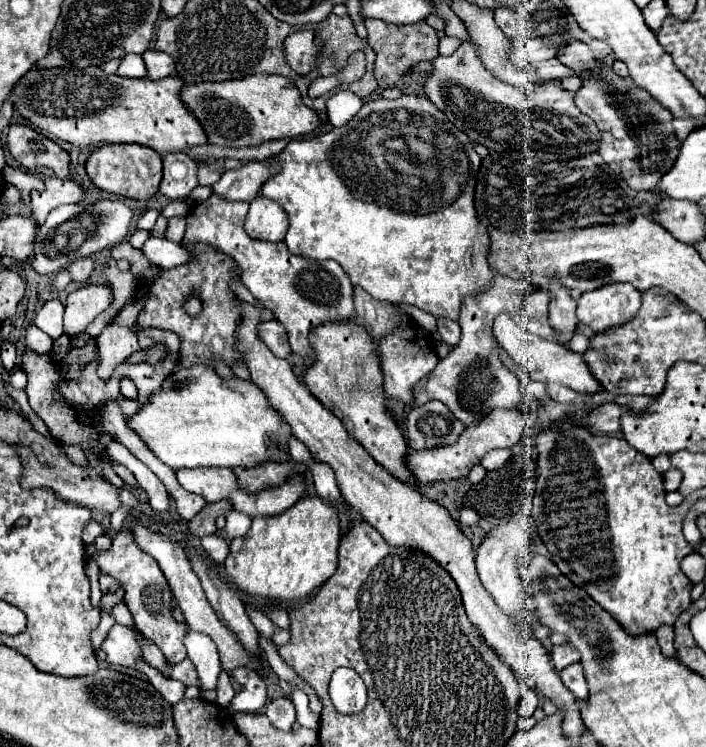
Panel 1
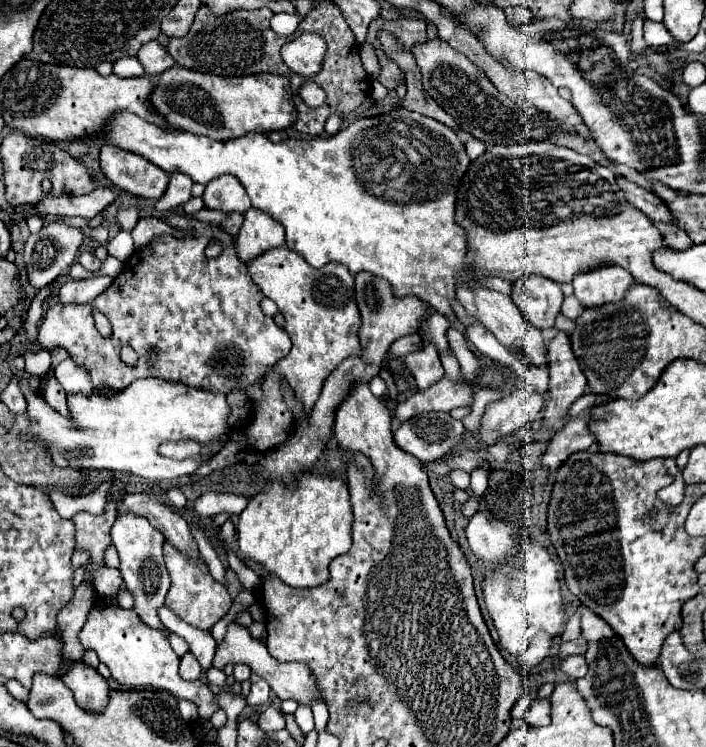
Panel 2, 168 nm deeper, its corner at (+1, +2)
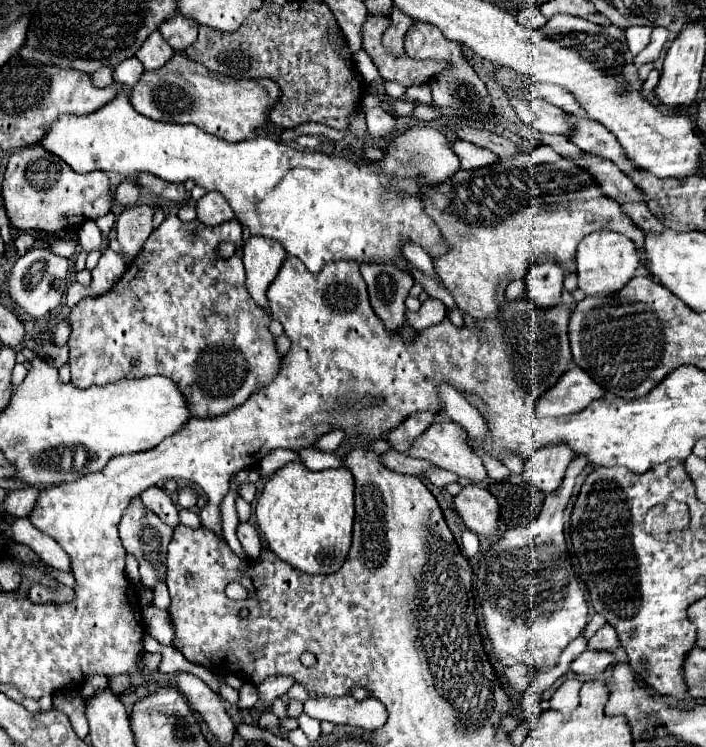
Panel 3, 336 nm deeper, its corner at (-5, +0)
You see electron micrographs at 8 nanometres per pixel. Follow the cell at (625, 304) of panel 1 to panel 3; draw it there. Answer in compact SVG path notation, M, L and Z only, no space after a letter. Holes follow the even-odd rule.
M599 229L587 235L579 247L577 247L577 275L579 275L579 289L585 295L595 295L595 293L609 293L609 291L619 291L629 279L635 277L637 269L641 267L641 259L637 253L635 243L615 231L609 229Z

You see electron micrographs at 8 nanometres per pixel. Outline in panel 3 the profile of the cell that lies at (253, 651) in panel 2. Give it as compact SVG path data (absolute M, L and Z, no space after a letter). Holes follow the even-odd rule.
M351 695L335 697L335 699L309 697L309 701L305 703L305 713L319 721L361 727L365 731L375 731L387 723L385 707L375 697L367 697L363 701L357 701Z

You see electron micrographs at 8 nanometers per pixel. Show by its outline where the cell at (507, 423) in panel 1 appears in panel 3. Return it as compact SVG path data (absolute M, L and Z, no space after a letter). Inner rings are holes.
M581 367L569 369L553 389L549 389L537 403L539 417L561 417L583 411L591 401L603 399L605 391L589 379Z

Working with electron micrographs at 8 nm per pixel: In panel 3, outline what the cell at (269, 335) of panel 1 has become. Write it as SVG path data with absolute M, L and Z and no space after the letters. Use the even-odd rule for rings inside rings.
M169 215L145 241L141 253L135 257L135 261L127 267L127 271L123 273L123 277L115 283L115 287L101 295L101 297L89 297L83 299L75 305L75 309L71 309L67 321L71 323L71 339L69 339L69 365L71 365L71 383L79 389L91 387L95 385L107 385L107 383L115 383L121 379L135 379L135 377L149 377L149 375L163 375L169 377L171 381L175 381L175 385L179 387L179 391L183 391L183 395L187 395L187 401L191 403L191 415L193 417L215 417L215 415L223 415L225 411L231 411L233 407L241 405L253 391L261 389L263 385L267 385L275 373L279 373L281 367L281 357L275 351L275 337L269 333L269 313L259 309L253 299L249 297L247 289L245 289L245 269L243 269L243 261L241 255L233 255L229 259L221 259L217 257L217 247L221 243L239 243L241 241L241 225L233 219L227 221L223 225L217 227L207 227L203 223L199 223L197 219L191 223L183 223L181 219L177 219L175 215Z

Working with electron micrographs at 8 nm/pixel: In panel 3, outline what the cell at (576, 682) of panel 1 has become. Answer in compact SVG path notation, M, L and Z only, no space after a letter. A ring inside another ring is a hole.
M583 651L571 663L571 671L575 675L595 675L595 673L605 671L613 663L615 663L615 657L609 651Z

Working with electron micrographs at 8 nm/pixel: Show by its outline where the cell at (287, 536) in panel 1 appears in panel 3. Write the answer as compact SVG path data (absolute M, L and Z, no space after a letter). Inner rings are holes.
M291 461L277 469L267 479L255 507L257 527L269 549L309 575L339 571L351 547L353 487L355 479L347 467L309 471L301 461Z

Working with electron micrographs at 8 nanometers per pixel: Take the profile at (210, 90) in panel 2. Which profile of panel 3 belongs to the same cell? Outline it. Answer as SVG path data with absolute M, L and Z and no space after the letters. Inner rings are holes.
M173 55L161 69L145 71L139 83L131 89L129 101L137 113L171 123L193 123L203 131L225 141L243 141L267 121L269 107L281 97L281 90L271 79L237 79L213 73L203 65Z

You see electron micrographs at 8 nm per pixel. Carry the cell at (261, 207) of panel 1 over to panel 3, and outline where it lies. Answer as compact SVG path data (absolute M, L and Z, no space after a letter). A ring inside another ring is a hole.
M251 237L249 243L243 247L243 263L245 263L245 275L247 275L247 291L253 297L253 301L269 311L269 299L267 299L267 287L277 277L287 253L283 247L267 237Z

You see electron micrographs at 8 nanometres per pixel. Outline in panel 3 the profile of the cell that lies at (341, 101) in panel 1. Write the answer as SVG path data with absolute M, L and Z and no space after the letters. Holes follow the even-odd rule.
M301 135L301 137L295 137L293 141L295 141L299 147L307 149L307 151L315 151L315 149L321 145L321 141L319 141L317 135Z

